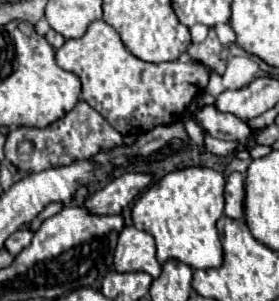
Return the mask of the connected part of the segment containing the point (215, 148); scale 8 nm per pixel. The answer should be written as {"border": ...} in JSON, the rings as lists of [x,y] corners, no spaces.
{"border":[[[204,135],[204,141],[206,141],[206,149],[214,155],[220,155],[220,157],[226,157],[226,155],[232,155],[236,151],[236,143],[226,143],[226,141],[220,141],[220,139],[210,139],[210,135]]]}

